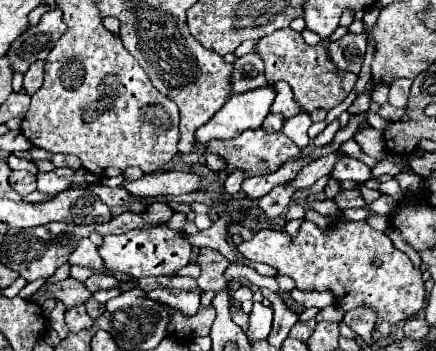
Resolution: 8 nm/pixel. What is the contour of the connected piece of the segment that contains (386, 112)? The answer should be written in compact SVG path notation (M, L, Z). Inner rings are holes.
M385 103L385 105L381 105L379 107L379 111L377 111L383 119L387 119L387 121L399 121L401 117L403 117L403 113L405 113L405 109L397 109L397 107L393 107L393 105L389 105L389 103Z

